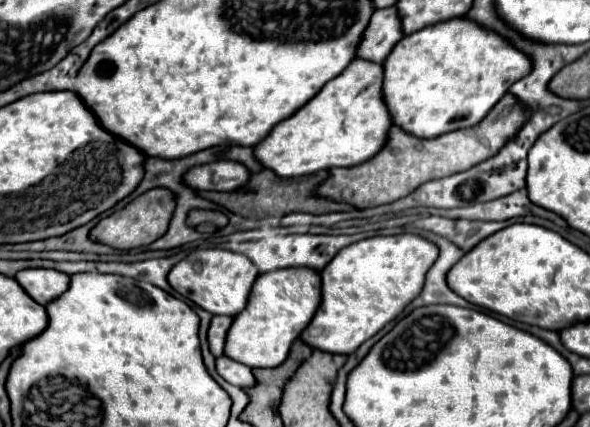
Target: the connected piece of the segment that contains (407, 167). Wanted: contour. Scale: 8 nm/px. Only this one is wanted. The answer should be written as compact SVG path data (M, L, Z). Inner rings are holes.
M506 94L488 112L488 116L476 126L446 132L430 140L414 138L412 134L400 130L400 126L394 126L388 132L388 142L384 150L380 150L376 158L370 158L368 162L360 166L330 170L332 176L320 186L318 194L338 200L338 202L350 202L358 208L370 208L370 206L396 202L412 194L412 190L416 190L428 180L438 180L438 178L446 178L446 176L470 170L472 166L484 162L486 158L492 158L504 148L504 144L516 138L524 122L528 122L528 116L530 112L524 108L524 102L520 102L514 94Z

